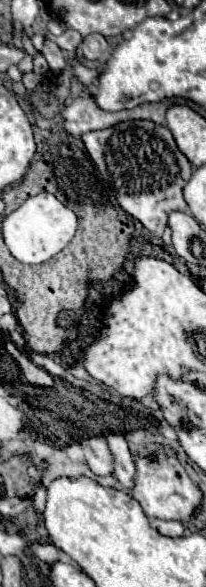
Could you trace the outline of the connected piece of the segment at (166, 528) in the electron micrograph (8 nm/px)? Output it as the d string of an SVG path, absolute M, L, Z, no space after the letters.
M151 519L151 525L167 537L181 537L185 533L185 527L179 521L165 521L165 519Z

